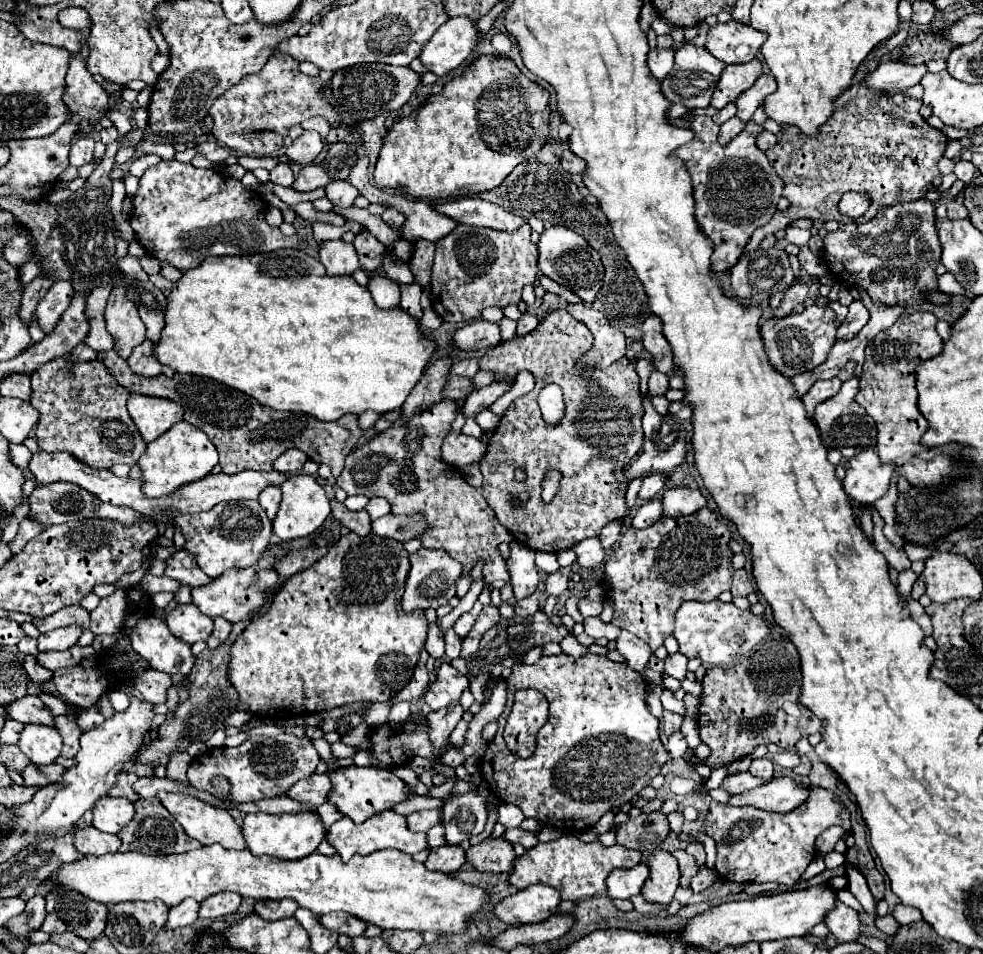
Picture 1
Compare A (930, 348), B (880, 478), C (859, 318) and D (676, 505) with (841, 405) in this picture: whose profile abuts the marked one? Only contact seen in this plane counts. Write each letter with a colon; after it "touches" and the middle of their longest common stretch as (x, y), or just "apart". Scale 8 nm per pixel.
A: touches (866, 412)
B: touches (862, 450)
C: apart
D: apart

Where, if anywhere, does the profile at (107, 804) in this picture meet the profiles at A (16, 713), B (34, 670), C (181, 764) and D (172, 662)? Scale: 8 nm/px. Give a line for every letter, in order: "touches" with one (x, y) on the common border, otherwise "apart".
A: apart
B: apart
C: apart
D: apart

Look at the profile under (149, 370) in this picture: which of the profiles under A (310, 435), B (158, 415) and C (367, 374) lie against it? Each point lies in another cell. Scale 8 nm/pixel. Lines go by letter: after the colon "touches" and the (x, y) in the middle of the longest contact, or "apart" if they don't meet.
A: touches (140, 375)
B: apart
C: touches (153, 357)

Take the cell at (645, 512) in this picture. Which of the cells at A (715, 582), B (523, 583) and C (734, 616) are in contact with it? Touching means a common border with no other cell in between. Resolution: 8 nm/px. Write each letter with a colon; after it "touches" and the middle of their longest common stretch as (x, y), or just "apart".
A: touches (643, 528)
B: apart
C: apart

